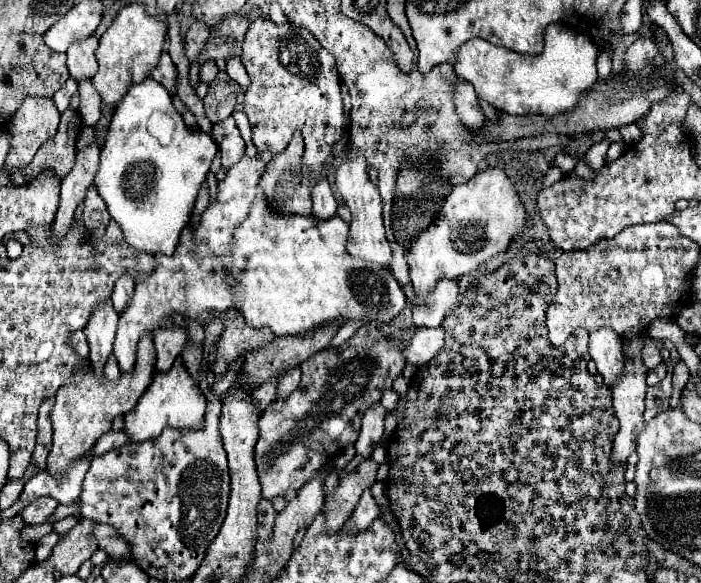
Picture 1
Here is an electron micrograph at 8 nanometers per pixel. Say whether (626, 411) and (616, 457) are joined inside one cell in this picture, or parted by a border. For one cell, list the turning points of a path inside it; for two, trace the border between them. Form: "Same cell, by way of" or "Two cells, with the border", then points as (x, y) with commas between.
Same cell, by way of (618, 455)

